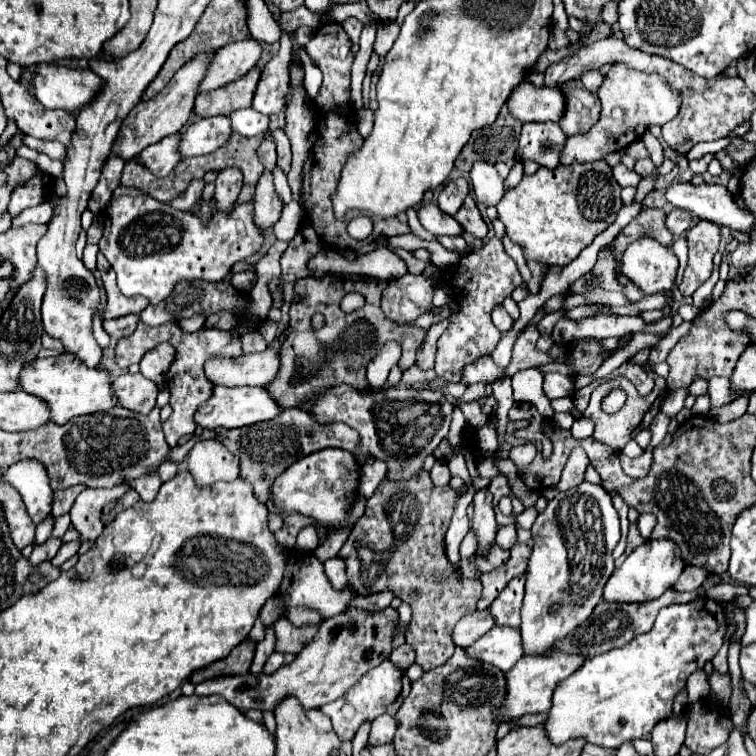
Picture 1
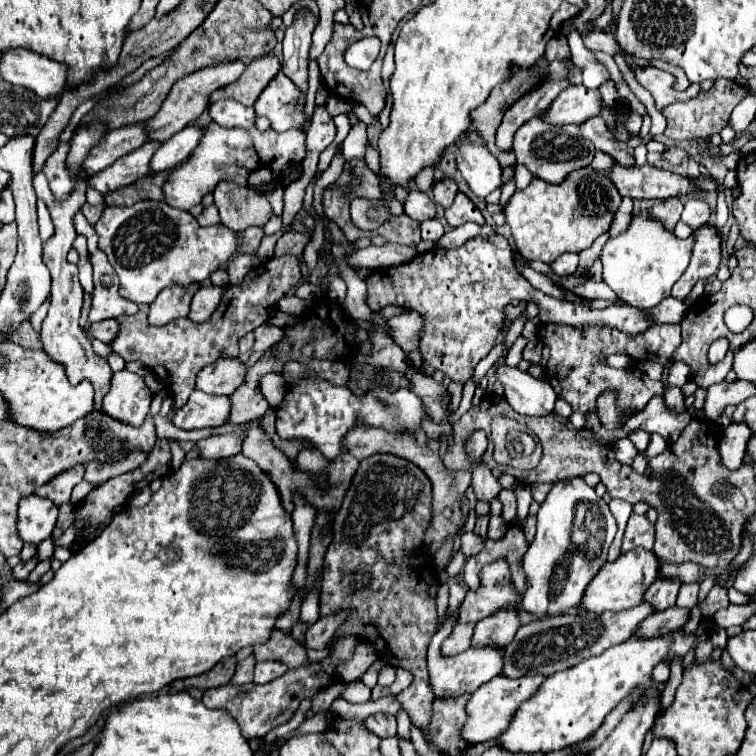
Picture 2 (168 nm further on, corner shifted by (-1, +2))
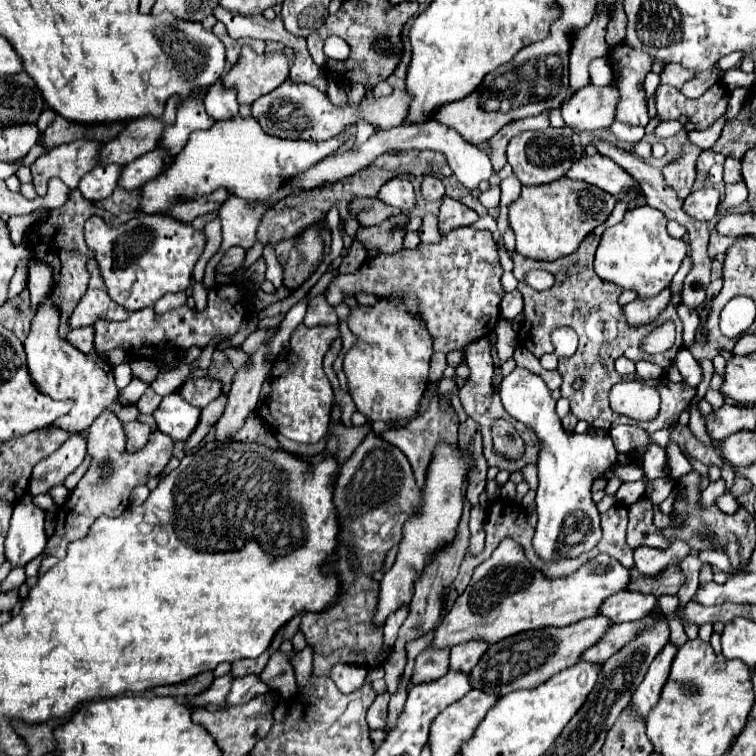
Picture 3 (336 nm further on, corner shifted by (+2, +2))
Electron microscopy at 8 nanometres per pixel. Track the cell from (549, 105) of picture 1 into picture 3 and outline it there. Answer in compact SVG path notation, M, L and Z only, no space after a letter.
M586 86L574 92L560 108L566 126L572 130L608 128L616 120L616 102L620 94L614 86Z

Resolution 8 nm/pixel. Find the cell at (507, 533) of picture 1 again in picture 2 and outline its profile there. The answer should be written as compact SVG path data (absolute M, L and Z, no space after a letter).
M495 498L495 500L491 502L491 512L489 512L489 538L491 538L491 540L503 538L507 526L509 526L509 524L507 524L507 522L503 520L503 516L501 516L501 502Z

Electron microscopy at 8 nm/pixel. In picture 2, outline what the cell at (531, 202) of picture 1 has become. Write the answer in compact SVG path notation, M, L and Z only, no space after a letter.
M581 168L571 172L561 184L531 180L523 190L517 190L505 206L505 220L511 228L515 248L527 260L541 260L551 264L565 252L581 252L593 240L609 230L613 214L621 204L621 194L603 172Z

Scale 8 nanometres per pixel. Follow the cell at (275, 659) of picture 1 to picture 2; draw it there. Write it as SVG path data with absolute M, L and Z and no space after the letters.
M257 662L255 682L257 684L271 682L273 678L279 678L281 674L285 674L285 670L287 670L287 664L283 664L283 662Z

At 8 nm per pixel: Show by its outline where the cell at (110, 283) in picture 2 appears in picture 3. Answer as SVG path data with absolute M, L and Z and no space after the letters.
M96 260L88 262L88 270L92 274L88 292L78 302L68 324L72 328L84 328L84 326L92 326L100 318L104 318L104 320L126 320L130 316L130 312L122 310L122 306L116 306L116 302L112 302L108 298L106 286L104 286L104 280L100 278Z

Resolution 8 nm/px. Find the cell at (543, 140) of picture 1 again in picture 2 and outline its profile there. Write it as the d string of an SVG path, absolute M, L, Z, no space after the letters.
M531 118L525 122L517 132L515 132L515 142L513 142L513 152L517 156L517 164L523 164L531 170L533 176L543 178L547 182L561 182L569 172L585 168L591 164L595 156L595 146L581 138L579 128L575 124L569 126L553 126L545 124L539 118Z

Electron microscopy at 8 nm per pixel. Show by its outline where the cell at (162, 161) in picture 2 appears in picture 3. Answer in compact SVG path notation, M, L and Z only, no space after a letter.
M152 150L134 162L130 162L122 172L120 172L120 182L118 186L124 190L136 190L144 182L156 178L160 174L160 168L164 164L164 154L162 150Z

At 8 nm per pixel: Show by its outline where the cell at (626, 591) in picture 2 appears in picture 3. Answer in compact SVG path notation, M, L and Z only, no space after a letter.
M504 538L492 552L492 556L474 570L468 588L454 600L450 612L438 626L430 648L454 648L470 640L496 644L526 630L568 626L582 618L596 616L600 604L608 596L622 592L628 582L630 570L626 570L608 554L590 558L588 564L580 566L566 578L548 578L532 566L518 542L514 542L512 538Z

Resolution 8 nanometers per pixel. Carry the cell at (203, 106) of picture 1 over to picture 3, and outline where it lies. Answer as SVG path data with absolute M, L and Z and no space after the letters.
M244 46L238 62L222 82L228 88L238 88L238 104L252 104L276 90L288 78L288 70L290 66L284 54L256 54L250 46Z

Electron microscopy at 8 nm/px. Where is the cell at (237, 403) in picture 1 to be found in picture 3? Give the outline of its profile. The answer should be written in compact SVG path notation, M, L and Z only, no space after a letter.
M180 394L164 396L160 406L152 412L156 430L170 436L172 440L186 440L198 424L200 408L184 402Z

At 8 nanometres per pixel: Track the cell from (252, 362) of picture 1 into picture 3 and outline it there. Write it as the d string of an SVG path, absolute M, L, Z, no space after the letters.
M194 378L188 380L178 392L188 404L196 408L208 406L212 400L220 396L220 382L214 378Z

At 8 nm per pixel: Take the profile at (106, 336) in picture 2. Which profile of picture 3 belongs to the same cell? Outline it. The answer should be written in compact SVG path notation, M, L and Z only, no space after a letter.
M76 328L70 330L66 336L68 342L72 342L72 346L76 346L80 352L88 354L94 350L94 328Z

